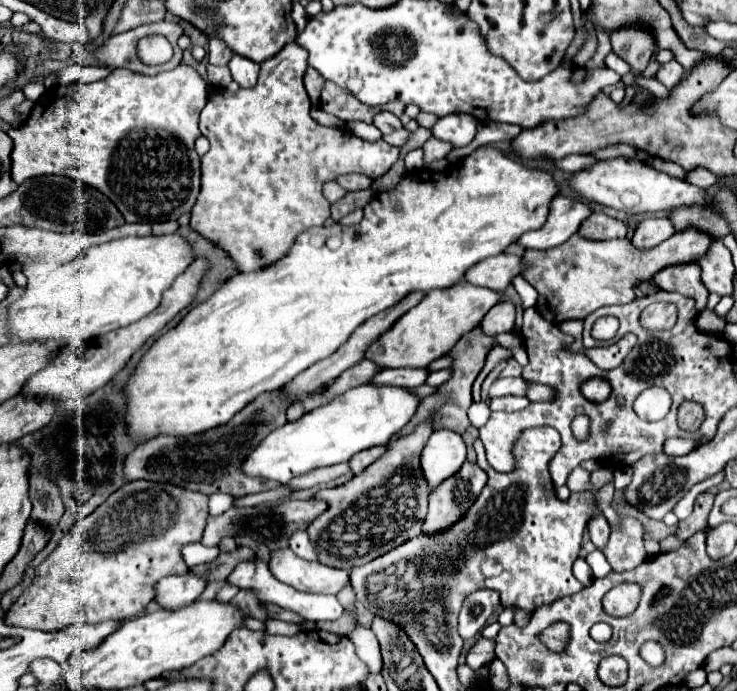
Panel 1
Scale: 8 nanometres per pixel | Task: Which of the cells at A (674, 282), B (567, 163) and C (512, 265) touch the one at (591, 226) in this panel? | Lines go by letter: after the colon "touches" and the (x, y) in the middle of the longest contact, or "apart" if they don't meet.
A: apart
B: apart
C: apart

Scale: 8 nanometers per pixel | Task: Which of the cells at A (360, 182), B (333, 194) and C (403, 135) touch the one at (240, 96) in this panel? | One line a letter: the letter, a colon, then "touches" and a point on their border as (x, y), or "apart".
A: touches (355, 172)
B: touches (323, 191)
C: touches (391, 144)

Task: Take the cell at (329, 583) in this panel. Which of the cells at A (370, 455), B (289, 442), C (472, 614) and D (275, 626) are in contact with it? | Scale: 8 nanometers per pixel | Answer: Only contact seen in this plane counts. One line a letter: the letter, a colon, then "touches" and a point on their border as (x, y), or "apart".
A: apart
B: apart
C: apart
D: apart

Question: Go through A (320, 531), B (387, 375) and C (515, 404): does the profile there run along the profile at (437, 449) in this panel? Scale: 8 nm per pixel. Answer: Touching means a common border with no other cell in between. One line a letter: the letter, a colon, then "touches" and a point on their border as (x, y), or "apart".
A: touches (419, 464)
B: apart
C: apart

